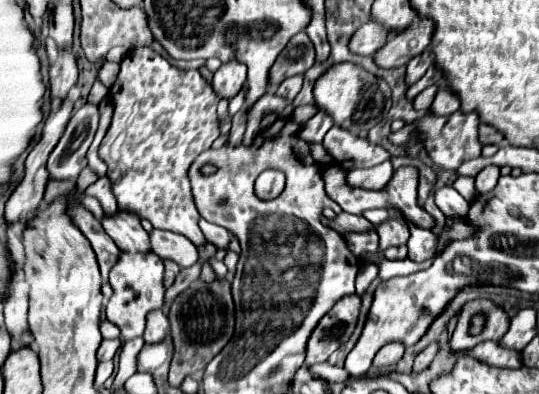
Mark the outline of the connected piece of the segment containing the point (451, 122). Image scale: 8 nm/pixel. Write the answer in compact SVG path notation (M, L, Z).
M456 111L456 113L448 115L448 117L436 117L436 115L434 117L424 117L414 125L406 125L400 131L390 133L388 141L394 143L394 145L404 145L412 131L420 131L424 135L426 151L428 151L430 159L434 161L434 165L438 165L442 169L448 169L448 171L456 171L464 161L476 159L482 153L482 143L478 139L478 125L480 125L480 119L478 119L476 111L474 113Z

